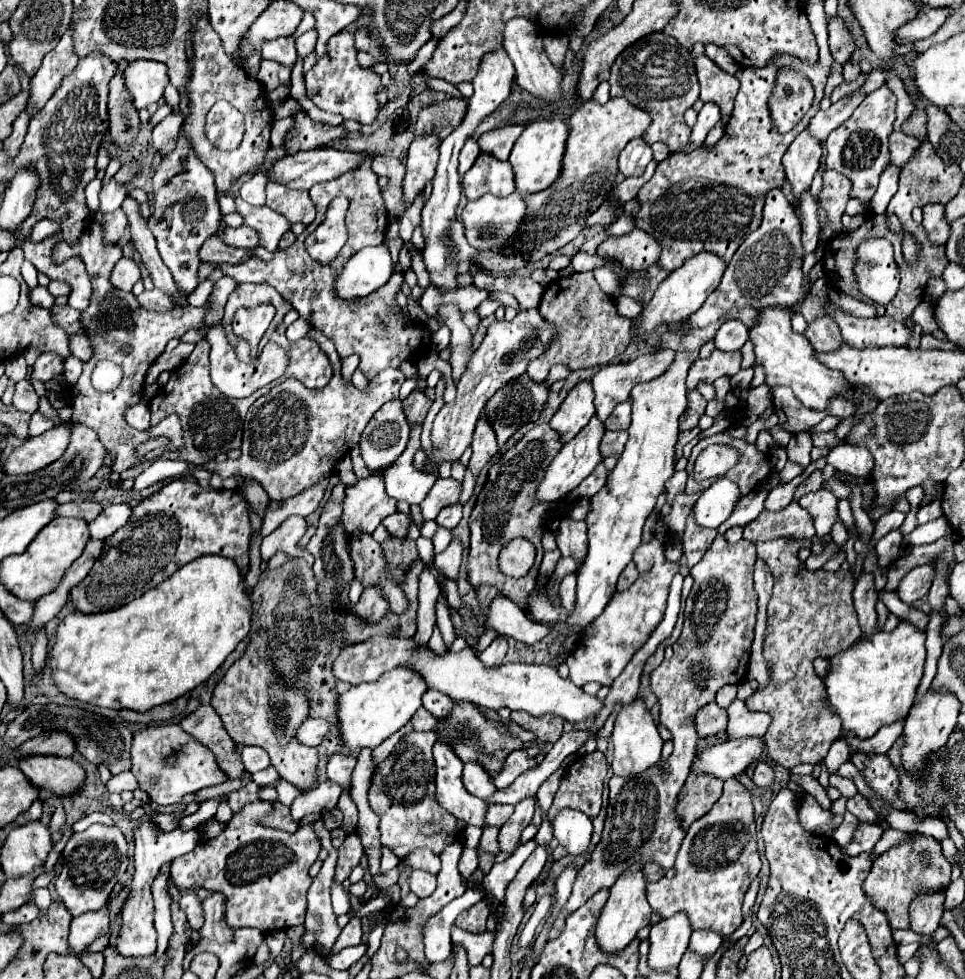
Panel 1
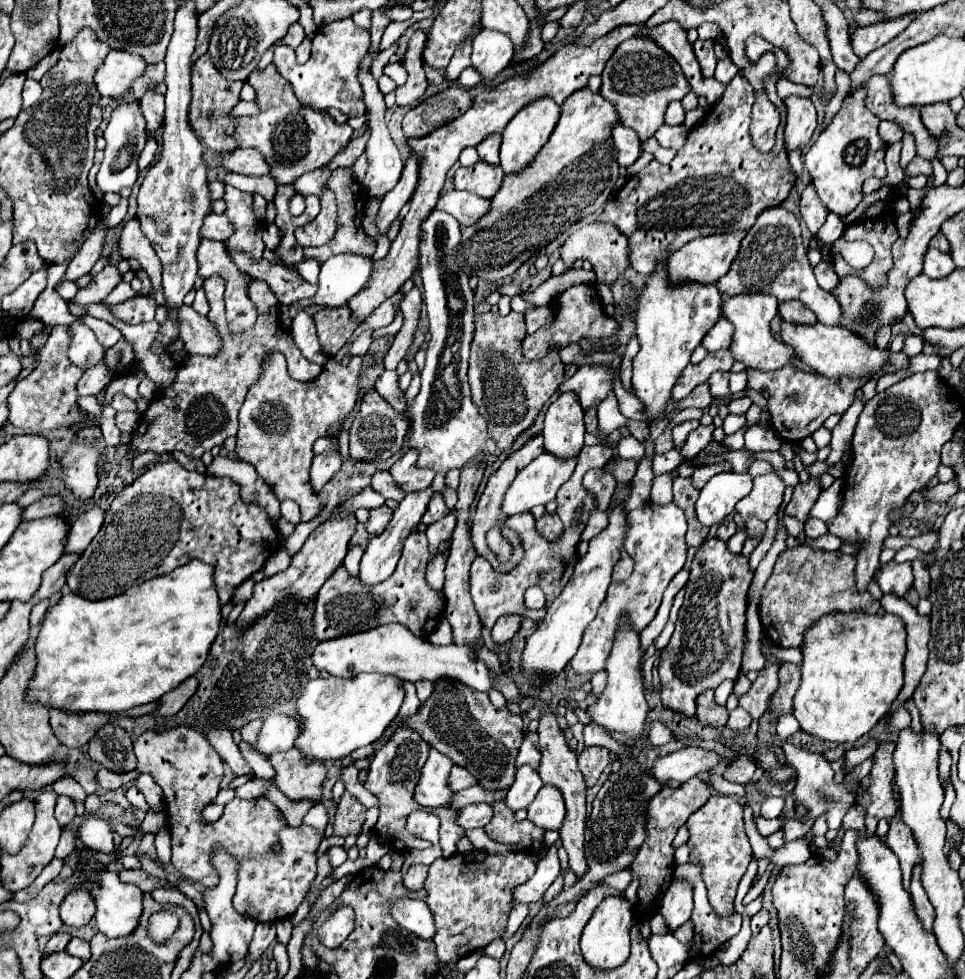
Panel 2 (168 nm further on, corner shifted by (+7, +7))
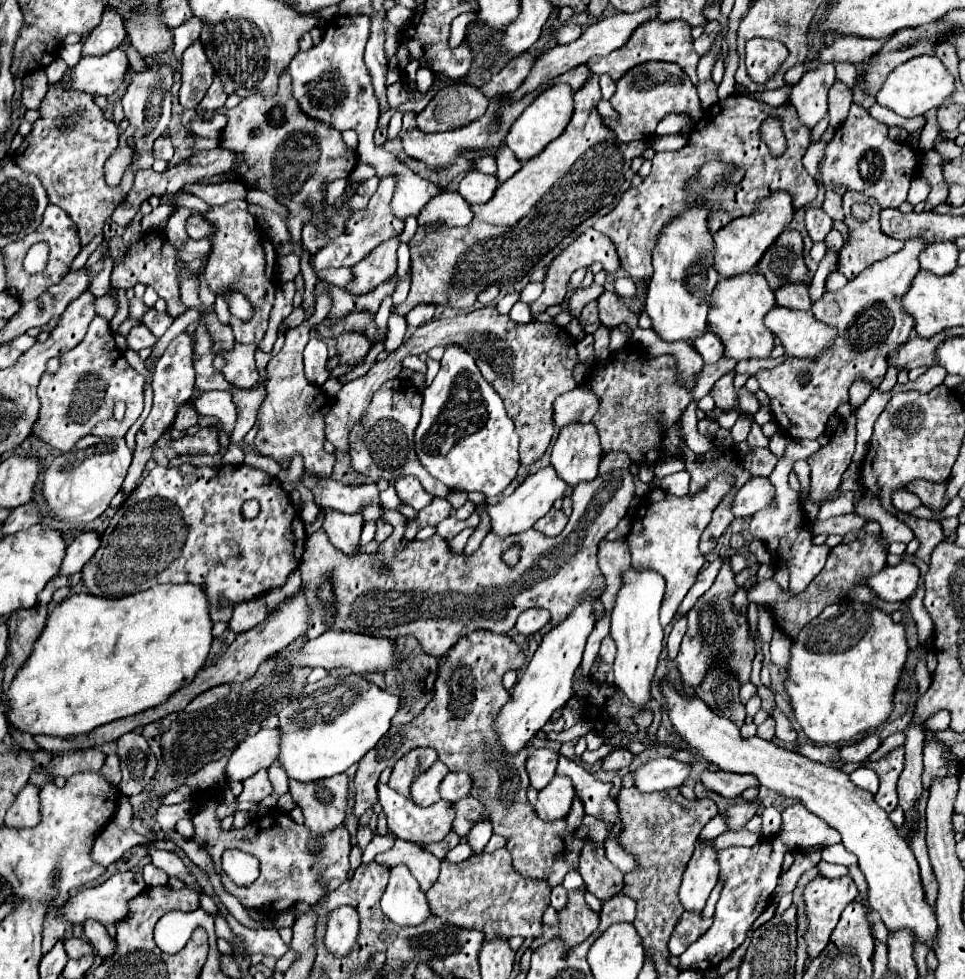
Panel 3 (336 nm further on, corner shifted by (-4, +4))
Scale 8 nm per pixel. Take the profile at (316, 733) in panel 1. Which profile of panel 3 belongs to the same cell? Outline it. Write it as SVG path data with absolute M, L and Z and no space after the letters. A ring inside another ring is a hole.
M261 729L249 735L227 763L227 779L243 781L279 759L279 729Z

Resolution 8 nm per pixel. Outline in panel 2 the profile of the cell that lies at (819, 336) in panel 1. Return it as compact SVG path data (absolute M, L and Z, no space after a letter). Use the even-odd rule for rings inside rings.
M800 300L778 302L778 314L792 324L814 324L816 322L816 314L808 306L800 304Z

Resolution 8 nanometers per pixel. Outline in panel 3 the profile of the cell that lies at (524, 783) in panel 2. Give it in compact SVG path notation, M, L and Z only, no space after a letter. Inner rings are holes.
M537 749L527 759L527 773L529 773L529 779L531 779L531 787L541 791L543 785L547 785L555 777L557 755L559 753L549 751L549 749Z

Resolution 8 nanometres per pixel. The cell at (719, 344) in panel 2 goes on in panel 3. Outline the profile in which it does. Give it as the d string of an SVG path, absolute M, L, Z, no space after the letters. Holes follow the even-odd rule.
M705 333L703 337L695 339L693 347L703 357L705 363L715 363L715 361L719 361L723 357L723 343L715 333Z

